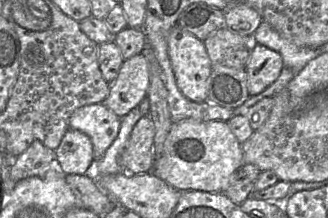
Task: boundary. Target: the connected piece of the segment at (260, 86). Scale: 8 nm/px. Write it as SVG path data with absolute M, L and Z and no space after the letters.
M256 44L250 53L245 69L249 96L261 93L275 82L283 66L284 62L280 53Z

